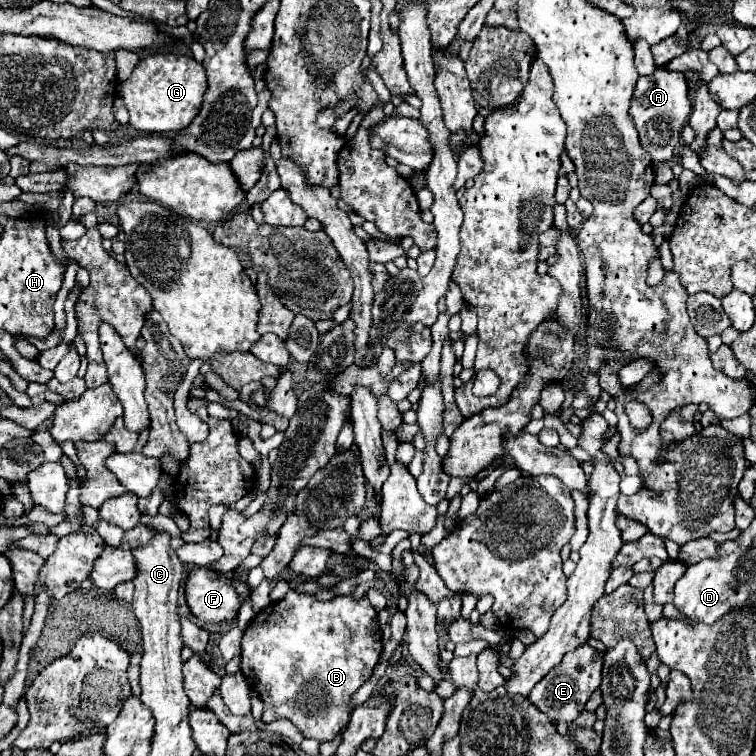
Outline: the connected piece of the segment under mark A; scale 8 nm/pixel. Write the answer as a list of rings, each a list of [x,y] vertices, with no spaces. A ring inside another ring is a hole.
[[[656,69],[652,75],[638,79],[630,105],[630,117],[634,119],[636,131],[640,135],[640,145],[650,153],[654,163],[672,161],[674,149],[680,143],[680,129],[686,125],[688,115],[690,115],[690,99],[688,99],[688,85],[682,73]]]

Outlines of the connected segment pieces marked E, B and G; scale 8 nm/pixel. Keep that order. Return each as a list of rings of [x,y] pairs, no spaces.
[[[582,645],[582,649],[576,649],[574,653],[566,653],[562,665],[554,667],[530,691],[530,701],[534,701],[534,705],[538,705],[538,709],[542,709],[558,725],[560,733],[568,731],[570,721],[574,721],[574,717],[578,717],[578,713],[584,711],[588,697],[598,689],[602,681],[602,661],[604,661],[602,651],[596,651],[590,645]]]
[[[290,589],[278,603],[270,603],[262,609],[242,637],[242,673],[250,687],[264,699],[266,723],[286,717],[290,719],[304,737],[316,741],[330,741],[348,723],[350,717],[350,695],[370,679],[382,653],[382,633],[376,619],[376,609],[364,599],[334,597],[320,601],[312,593],[300,593]]]
[[[154,53],[144,57],[122,83],[122,99],[130,111],[130,125],[146,133],[186,129],[200,111],[206,91],[204,67],[188,55]]]

